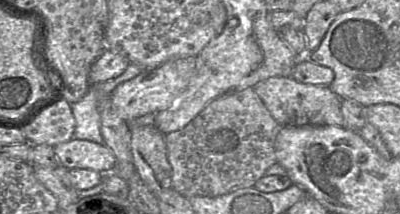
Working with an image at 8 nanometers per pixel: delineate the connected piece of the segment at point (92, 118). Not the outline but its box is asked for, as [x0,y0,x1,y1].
[71,64,142,144]

